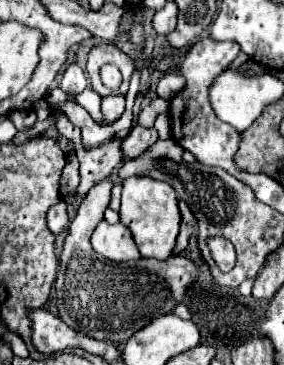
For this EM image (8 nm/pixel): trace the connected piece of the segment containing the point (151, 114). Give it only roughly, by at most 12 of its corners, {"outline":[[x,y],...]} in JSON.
{"outline":[[156,97],[140,111],[138,123],[152,127],[170,101]]}

